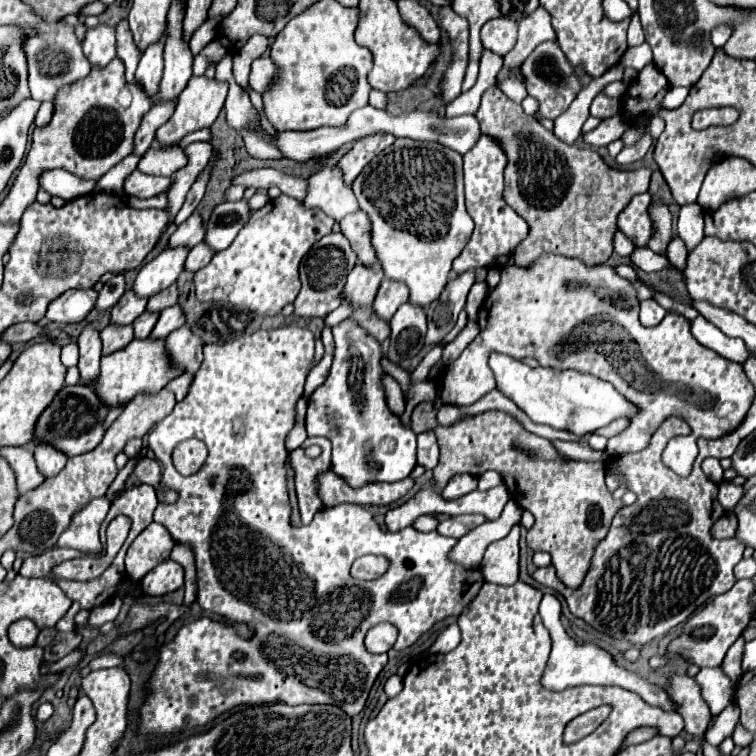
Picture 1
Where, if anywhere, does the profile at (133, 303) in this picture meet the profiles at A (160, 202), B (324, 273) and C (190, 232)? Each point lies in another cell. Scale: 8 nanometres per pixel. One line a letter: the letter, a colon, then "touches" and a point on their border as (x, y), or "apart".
A: apart
B: apart
C: apart

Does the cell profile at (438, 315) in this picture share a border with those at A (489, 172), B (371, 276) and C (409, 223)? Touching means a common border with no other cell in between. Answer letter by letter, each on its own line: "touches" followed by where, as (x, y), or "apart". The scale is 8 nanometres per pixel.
A: touches (462, 273)
B: apart
C: touches (440, 293)

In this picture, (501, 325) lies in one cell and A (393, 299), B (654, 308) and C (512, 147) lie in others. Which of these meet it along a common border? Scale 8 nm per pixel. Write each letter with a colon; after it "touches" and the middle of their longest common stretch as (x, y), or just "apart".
A: apart
B: touches (646, 325)
C: touches (561, 255)

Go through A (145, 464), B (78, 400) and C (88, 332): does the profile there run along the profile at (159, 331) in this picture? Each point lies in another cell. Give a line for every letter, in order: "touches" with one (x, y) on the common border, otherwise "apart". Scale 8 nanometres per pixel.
A: apart
B: apart
C: apart

